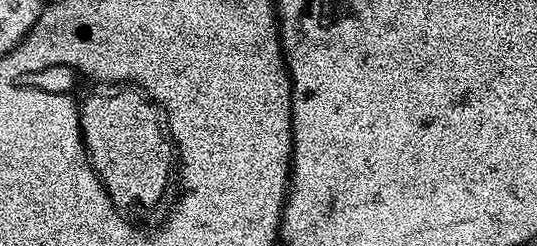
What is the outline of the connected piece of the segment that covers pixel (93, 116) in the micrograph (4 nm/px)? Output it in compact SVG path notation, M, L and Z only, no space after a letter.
M101 87L98 93L93 93L84 102L79 105L81 114L81 137L85 140L85 150L89 153L89 162L93 164L93 170L97 172L97 178L105 185L109 197L113 200L113 204L118 210L133 209L138 205L141 209L149 209L152 205L157 205L165 197L165 192L169 189L169 176L175 173L175 146L167 132L166 126L163 124L162 114L159 112L158 106L144 92L138 91L133 87Z

